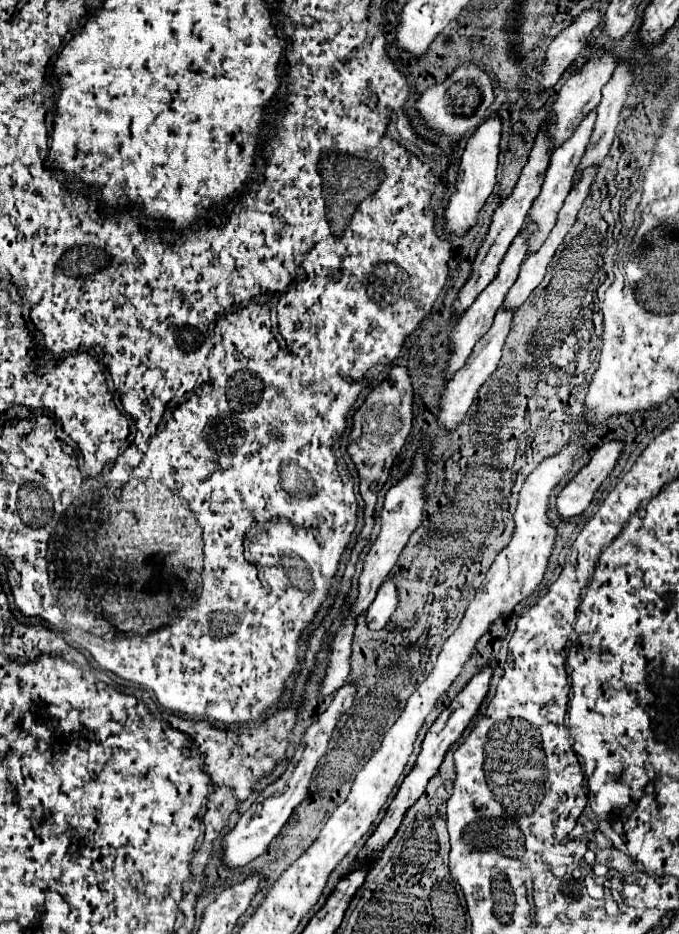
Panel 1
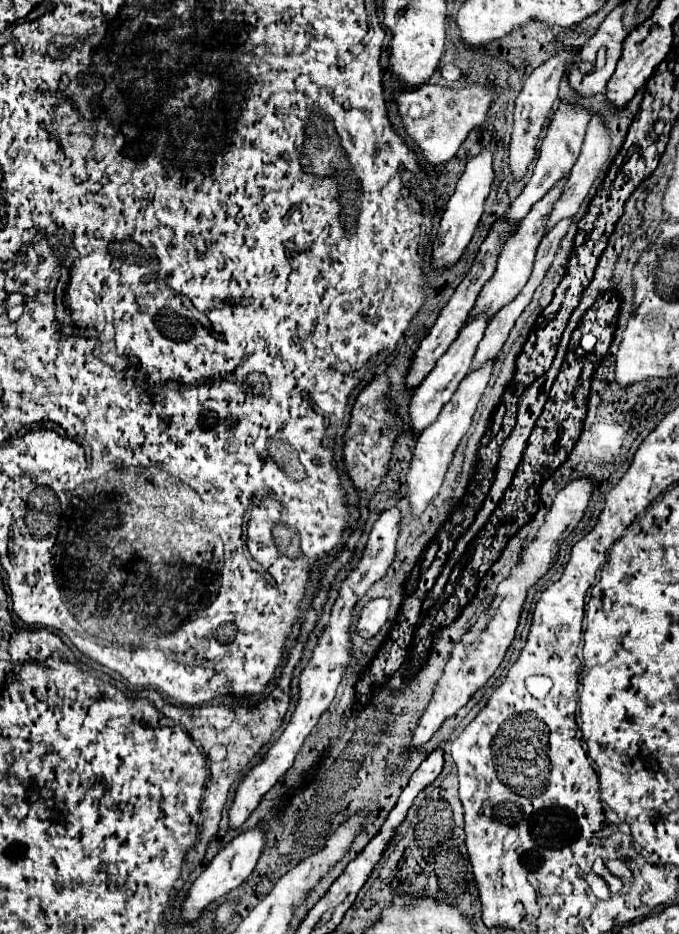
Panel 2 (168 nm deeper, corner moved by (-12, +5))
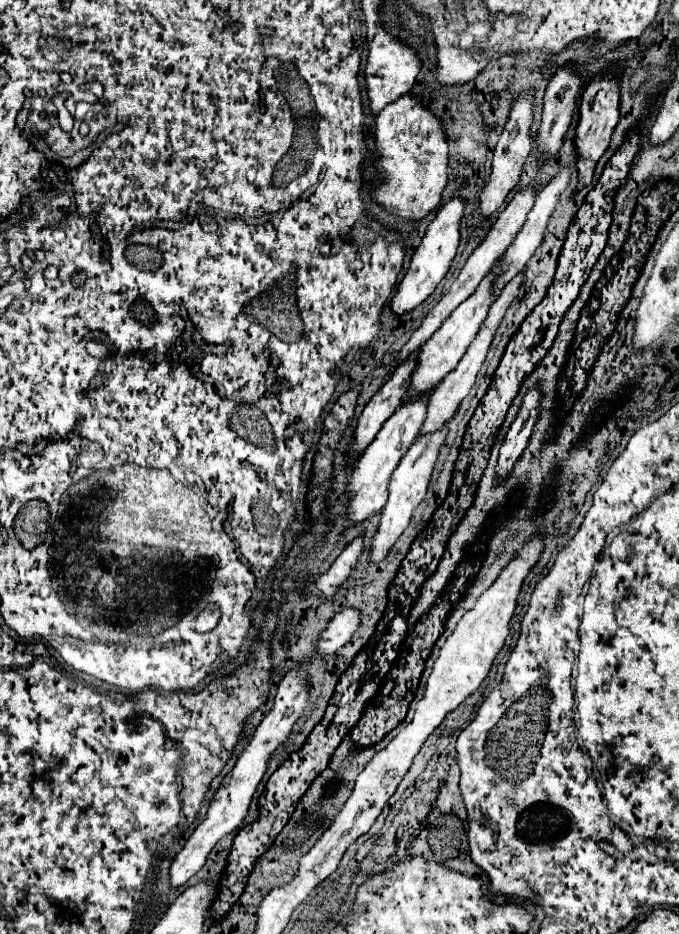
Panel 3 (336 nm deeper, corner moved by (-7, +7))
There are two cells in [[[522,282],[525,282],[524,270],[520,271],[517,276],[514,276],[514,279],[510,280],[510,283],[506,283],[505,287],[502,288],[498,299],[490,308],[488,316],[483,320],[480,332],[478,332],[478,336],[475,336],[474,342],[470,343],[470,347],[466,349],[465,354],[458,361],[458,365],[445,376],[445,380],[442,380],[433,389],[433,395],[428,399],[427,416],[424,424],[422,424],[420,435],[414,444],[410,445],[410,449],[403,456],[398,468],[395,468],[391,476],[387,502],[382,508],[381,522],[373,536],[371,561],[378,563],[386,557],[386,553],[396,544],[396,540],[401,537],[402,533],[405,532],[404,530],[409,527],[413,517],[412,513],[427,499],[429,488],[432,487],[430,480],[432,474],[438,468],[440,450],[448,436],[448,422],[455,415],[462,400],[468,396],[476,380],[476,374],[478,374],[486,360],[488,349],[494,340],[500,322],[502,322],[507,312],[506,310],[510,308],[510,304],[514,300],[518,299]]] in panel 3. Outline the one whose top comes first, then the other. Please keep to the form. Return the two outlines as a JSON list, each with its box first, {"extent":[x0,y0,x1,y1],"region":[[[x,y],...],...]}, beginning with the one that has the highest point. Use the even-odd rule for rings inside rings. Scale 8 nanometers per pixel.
[{"extent":[420,270,525,435],"region":[[[524,270],[520,271],[517,276],[514,276],[514,279],[510,280],[510,283],[506,283],[505,287],[502,288],[500,295],[498,295],[498,299],[495,300],[493,306],[490,308],[488,316],[483,320],[480,332],[478,332],[478,336],[475,336],[474,342],[470,343],[470,347],[466,349],[465,354],[463,354],[458,361],[458,365],[445,376],[445,380],[442,380],[442,382],[438,383],[437,387],[433,389],[433,395],[428,399],[427,416],[426,420],[424,420],[424,424],[422,424],[420,435],[435,432],[435,430],[444,427],[444,424],[447,424],[455,415],[462,400],[468,396],[476,380],[476,374],[478,374],[481,366],[486,360],[489,352],[488,349],[494,340],[500,322],[502,322],[507,312],[506,310],[510,308],[510,304],[512,304],[514,300],[518,299],[522,282],[525,282]]]},{"extent":[371,423,448,563],"region":[[[447,423],[435,432],[419,435],[414,444],[410,445],[410,449],[403,456],[398,468],[395,468],[390,485],[388,485],[387,502],[381,511],[381,522],[373,536],[371,561],[378,563],[386,557],[386,553],[396,544],[396,540],[401,537],[404,530],[409,527],[413,517],[412,513],[427,499],[429,488],[432,487],[430,480],[438,468],[440,450],[444,446],[448,431]]]}]

